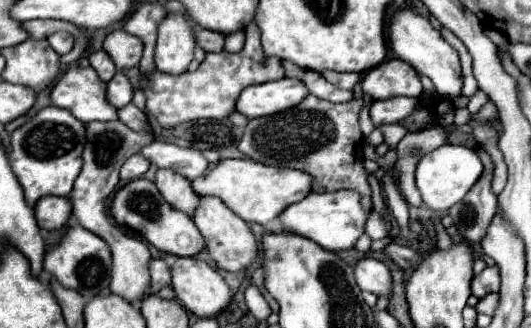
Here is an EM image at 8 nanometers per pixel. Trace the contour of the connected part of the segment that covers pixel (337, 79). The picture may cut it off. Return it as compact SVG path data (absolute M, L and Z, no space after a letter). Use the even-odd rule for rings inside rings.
M324 73L324 77L340 89L354 89L354 85L362 79L360 73Z

